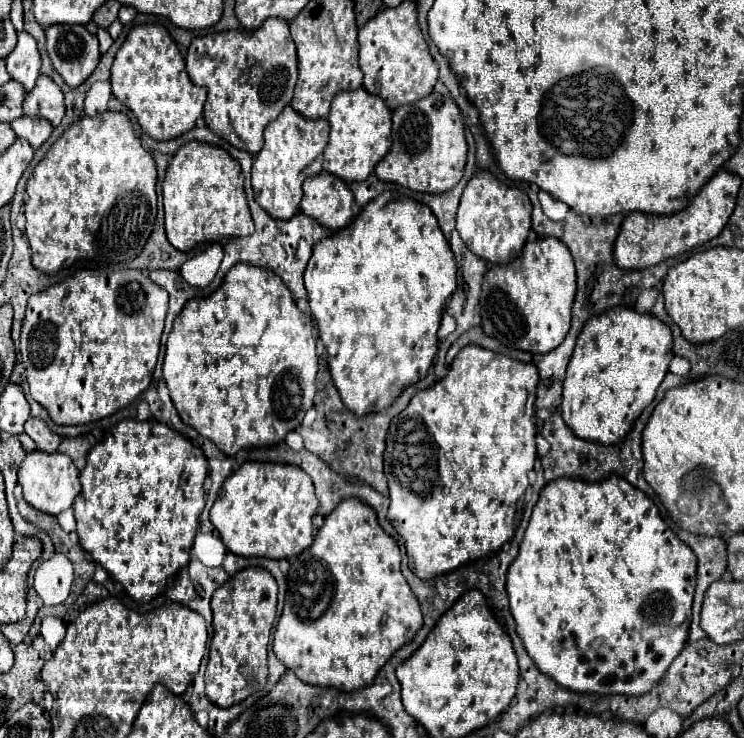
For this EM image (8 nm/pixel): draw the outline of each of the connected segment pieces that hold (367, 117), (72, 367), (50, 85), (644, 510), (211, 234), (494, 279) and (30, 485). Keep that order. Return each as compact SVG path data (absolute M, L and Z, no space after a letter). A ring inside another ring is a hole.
M364 88L352 92L338 92L332 100L332 110L328 116L330 122L330 140L324 150L324 170L342 178L342 180L366 180L374 166L386 156L390 150L390 120L392 112L384 104L380 96L366 92ZM328 158L328 160L326 160Z
M80 270L74 276L70 276L68 280L64 280L62 284L50 286L46 290L30 296L28 306L26 306L26 314L22 320L22 330L20 330L20 362L26 368L30 396L38 404L42 404L42 408L48 410L54 424L90 424L90 422L102 420L102 418L130 406L132 402L136 402L142 396L142 392L152 382L152 374L154 374L158 352L160 352L160 338L164 332L166 312L168 312L168 296L166 296L164 288L158 288L158 284L154 284L144 272L138 272L138 270L120 270L120 272Z
M38 76L36 86L26 94L22 108L26 116L42 116L52 126L58 126L64 118L64 94L54 80L48 76Z
M616 474L598 482L588 482L578 478L558 478L548 482L540 492L540 500L532 510L532 518L524 532L524 540L520 542L518 556L510 564L506 576L506 592L510 598L510 612L516 620L516 632L520 634L534 664L568 690L588 692L588 694L624 694L624 696L642 696L644 692L648 692L664 676L668 666L686 646L694 586L696 586L696 556L690 550L690 546L678 540L678 536L660 518L658 508L650 498L646 498L638 488L634 488L632 484L628 484L628 480L622 480L622 476ZM650 606L654 608L664 606L664 614L648 616L646 610Z
M192 140L178 148L162 184L166 236L170 244L182 252L202 242L220 242L232 236L250 236L254 222L244 194L244 176L238 160L224 148Z
M536 236L526 242L518 262L492 264L482 280L480 296L480 316L482 328L488 336L500 340L504 346L526 350L532 354L546 354L562 344L570 330L570 308L576 294L576 268L568 246L564 246L556 236Z
M28 452L26 458L20 464L18 470L18 484L24 490L24 498L30 506L48 512L48 514L60 514L62 510L68 510L74 502L74 498L80 494L80 478L78 478L78 468L70 460L70 456L54 452Z

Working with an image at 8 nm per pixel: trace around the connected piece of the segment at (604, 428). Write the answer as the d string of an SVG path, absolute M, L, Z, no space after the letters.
M616 306L592 316L576 340L566 370L560 406L564 422L584 440L616 444L654 400L672 356L672 332L652 314L640 314L634 308Z

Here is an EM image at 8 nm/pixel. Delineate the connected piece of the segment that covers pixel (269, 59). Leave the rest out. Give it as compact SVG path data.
M270 18L258 30L228 30L210 36L198 36L192 40L186 54L186 72L190 80L198 86L208 88L208 98L204 104L206 126L228 140L232 146L256 154L264 144L264 128L268 122L278 118L284 106L292 102L292 90L298 80L298 62L296 62L296 44L290 36L286 20Z

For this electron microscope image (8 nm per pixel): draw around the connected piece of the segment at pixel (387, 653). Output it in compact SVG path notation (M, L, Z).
M342 500L342 504L326 516L314 544L306 552L290 558L288 590L282 616L276 624L272 650L304 684L352 692L370 686L376 672L402 644L414 638L420 626L420 604L400 572L400 546L396 538L382 530L376 512L368 504L362 504L362 500Z

